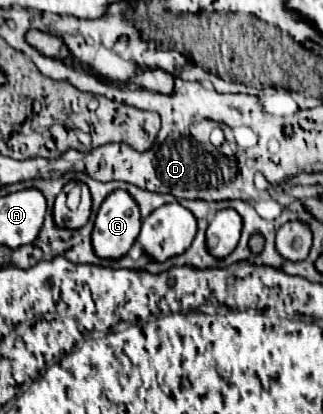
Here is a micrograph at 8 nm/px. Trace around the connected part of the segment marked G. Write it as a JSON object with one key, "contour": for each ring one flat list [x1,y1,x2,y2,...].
{"contour":[[113,191,99,207,93,227,93,249,103,259,119,259,127,255,139,231,139,205,127,191]]}

